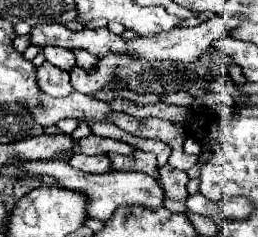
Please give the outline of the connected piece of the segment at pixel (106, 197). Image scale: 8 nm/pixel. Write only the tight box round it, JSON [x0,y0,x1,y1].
[18,160,164,220]

